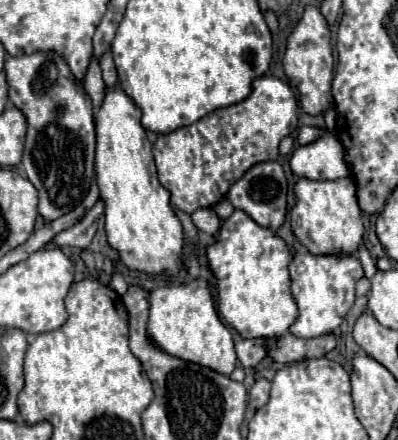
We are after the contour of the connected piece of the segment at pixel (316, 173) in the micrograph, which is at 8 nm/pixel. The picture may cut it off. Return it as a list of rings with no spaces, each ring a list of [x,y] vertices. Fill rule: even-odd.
[[[324,131],[316,141],[298,147],[292,153],[290,167],[294,175],[318,181],[352,175],[352,169],[344,155],[344,145],[332,131]]]

